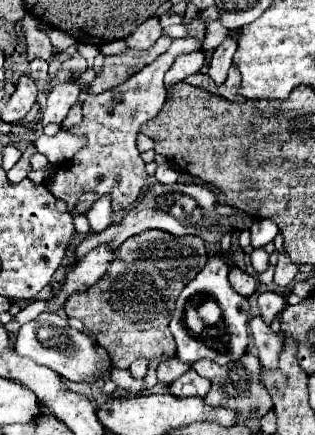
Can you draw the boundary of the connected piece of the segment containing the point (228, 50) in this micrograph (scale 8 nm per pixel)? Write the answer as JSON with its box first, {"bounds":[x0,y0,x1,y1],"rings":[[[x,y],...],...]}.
{"bounds":[208,36,236,86],"rings":[[[228,36],[226,42],[220,44],[220,48],[214,52],[212,56],[212,62],[210,62],[210,72],[208,76],[216,82],[216,86],[224,84],[226,76],[228,76],[228,68],[232,64],[232,56],[236,52],[236,38],[234,36]]]}

